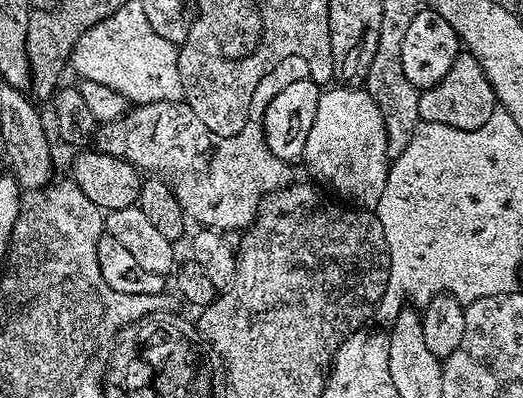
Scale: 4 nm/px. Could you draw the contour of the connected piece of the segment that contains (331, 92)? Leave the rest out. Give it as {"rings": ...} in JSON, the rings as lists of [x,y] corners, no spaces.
{"rings":[[[325,88],[318,99],[318,112],[314,114],[310,136],[306,138],[303,164],[308,164],[309,171],[321,186],[329,185],[337,198],[345,197],[340,199],[349,206],[375,210],[386,188],[390,164],[382,114],[378,104],[363,88],[332,88]]]}

